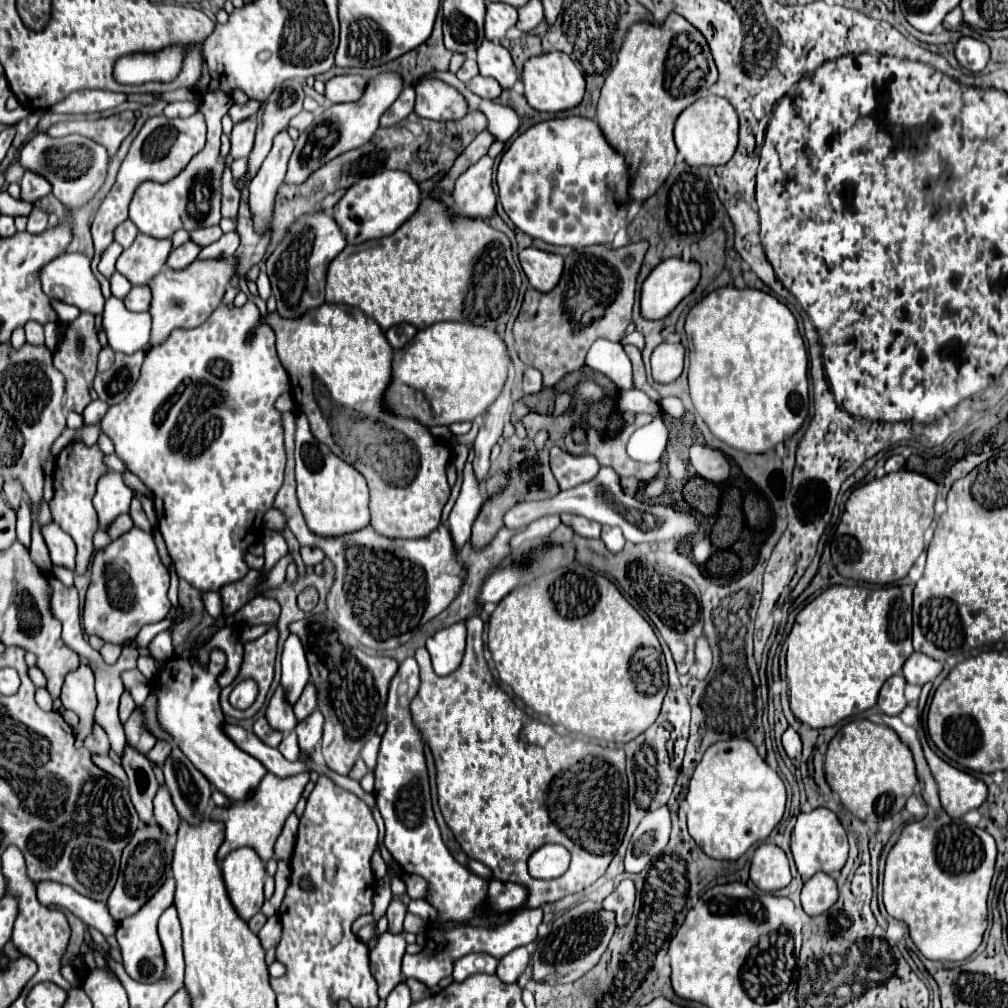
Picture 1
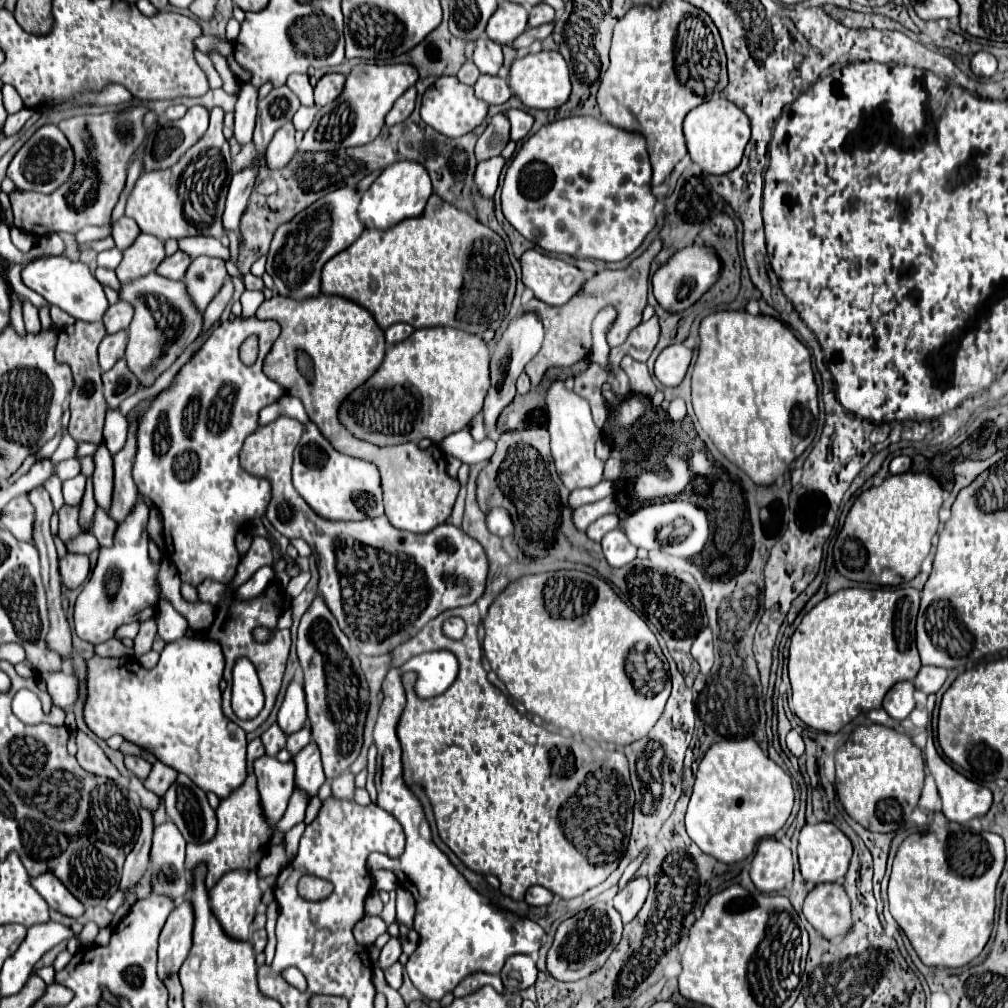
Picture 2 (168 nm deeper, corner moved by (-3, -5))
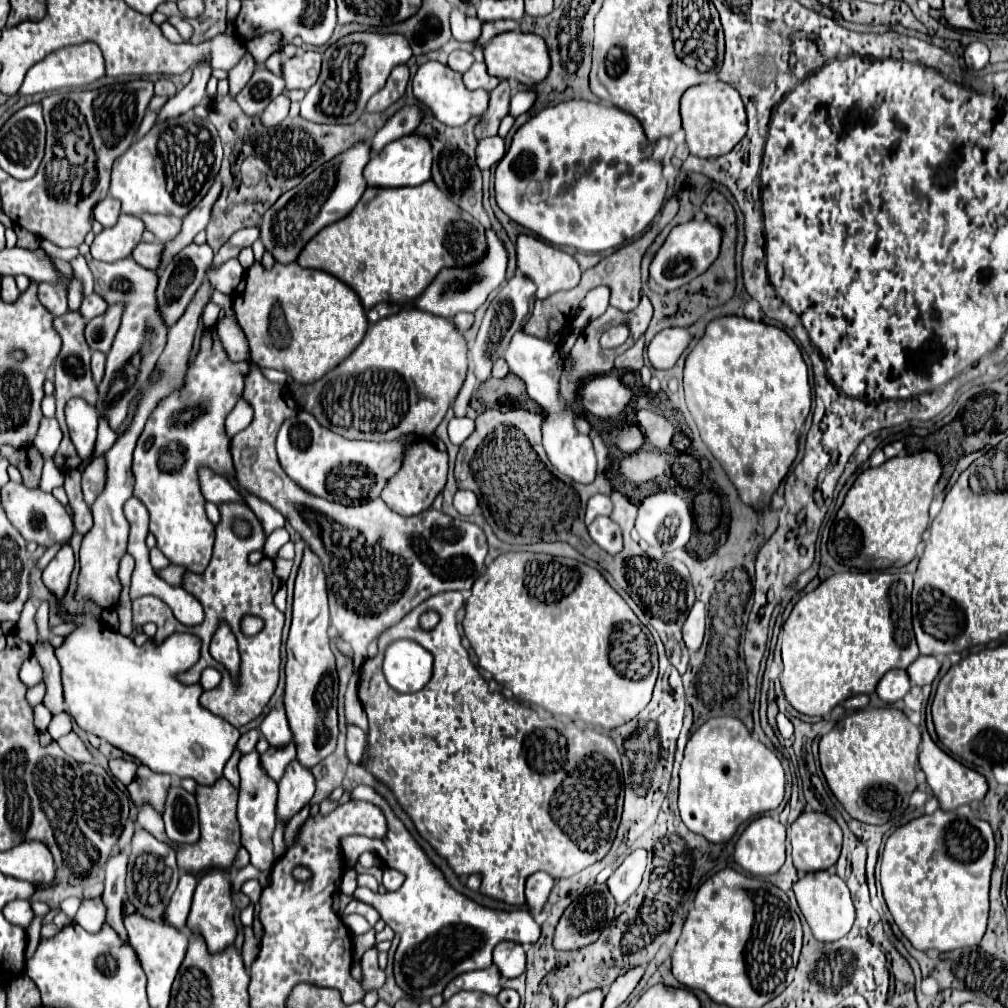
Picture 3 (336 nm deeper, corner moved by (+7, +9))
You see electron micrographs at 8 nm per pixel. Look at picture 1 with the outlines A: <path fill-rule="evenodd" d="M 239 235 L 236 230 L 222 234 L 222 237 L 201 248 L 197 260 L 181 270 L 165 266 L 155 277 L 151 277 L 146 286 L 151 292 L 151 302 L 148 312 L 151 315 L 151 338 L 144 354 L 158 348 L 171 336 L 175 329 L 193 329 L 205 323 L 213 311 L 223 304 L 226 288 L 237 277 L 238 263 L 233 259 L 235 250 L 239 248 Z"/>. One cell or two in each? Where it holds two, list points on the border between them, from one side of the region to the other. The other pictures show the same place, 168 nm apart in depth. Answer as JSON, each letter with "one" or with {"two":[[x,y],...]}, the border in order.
{"A":{"two":[[232,258],[214,259],[197,260]]}}

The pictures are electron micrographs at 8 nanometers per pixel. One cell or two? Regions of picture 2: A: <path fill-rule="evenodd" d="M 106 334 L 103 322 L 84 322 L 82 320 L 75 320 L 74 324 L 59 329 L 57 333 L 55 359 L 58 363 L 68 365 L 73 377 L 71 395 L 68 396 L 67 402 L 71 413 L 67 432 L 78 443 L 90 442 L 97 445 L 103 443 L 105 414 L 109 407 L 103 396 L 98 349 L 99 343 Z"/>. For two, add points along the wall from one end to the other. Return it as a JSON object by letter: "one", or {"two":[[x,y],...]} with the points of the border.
{"A":"one"}

